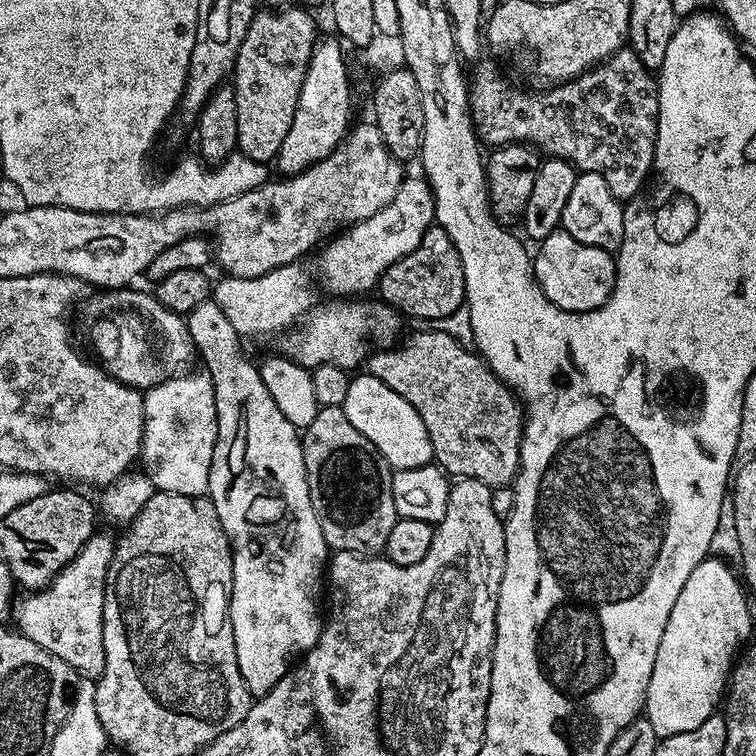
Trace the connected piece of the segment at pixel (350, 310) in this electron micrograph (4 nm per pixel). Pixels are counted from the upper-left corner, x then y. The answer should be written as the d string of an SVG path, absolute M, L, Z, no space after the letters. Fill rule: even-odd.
M340 302L337 308L328 308L325 312L320 309L320 306L313 307L306 316L308 325L301 332L292 330L283 337L283 339L285 338L284 348L282 348L283 355L291 356L303 368L309 370L323 364L333 364L339 368L356 370L355 368L359 364L361 367L367 361L374 346L377 349L393 347L401 335L401 313L383 302L354 303L358 302Z

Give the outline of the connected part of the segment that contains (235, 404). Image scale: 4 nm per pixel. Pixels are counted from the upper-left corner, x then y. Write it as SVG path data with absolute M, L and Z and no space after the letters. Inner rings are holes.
M208 299L202 302L202 306L194 306L186 314L188 321L188 333L192 339L192 345L196 347L199 359L204 359L203 371L207 372L212 379L214 386L214 406L218 410L218 438L214 442L214 458L210 462L210 486L207 497L212 501L214 510L218 510L218 518L222 522L222 530L228 535L228 543L232 546L232 599L228 601L228 617L232 623L232 633L234 634L234 646L238 654L238 670L246 682L249 692L253 697L259 698L278 683L285 676L289 668L293 667L303 657L305 652L309 652L315 646L320 637L322 627L322 600L320 604L320 591L326 588L326 569L330 559L330 549L326 538L322 538L322 526L318 522L318 514L310 502L310 486L306 482L306 466L302 458L301 433L282 415L282 410L274 403L274 398L270 398L270 390L266 390L266 382L262 382L259 367L255 363L251 364L246 357L240 353L240 343L242 337L240 333L230 326L226 314L216 305L215 299Z

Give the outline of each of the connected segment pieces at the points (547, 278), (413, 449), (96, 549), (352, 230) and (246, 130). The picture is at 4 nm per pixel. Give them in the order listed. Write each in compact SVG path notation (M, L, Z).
M562 230L551 232L547 238L539 241L537 248L540 249L532 256L532 269L542 294L546 294L546 298L554 302L554 306L567 312L589 312L602 306L610 298L616 285L616 258L613 253L598 246L586 246L586 242L578 242L578 238L570 238L570 234Z
M367 374L353 375L342 407L354 430L358 430L358 434L366 437L380 451L389 468L417 468L433 463L430 434L426 434L426 425L422 418L418 418L418 410L414 410L402 394L394 394L386 382Z
M93 534L80 553L48 583L47 588L29 591L14 604L15 627L30 642L62 658L84 678L98 678L104 672L102 646L102 606L104 579L112 561L114 540Z
M409 175L401 182L398 194L394 194L394 198L386 206L382 206L378 214L345 227L319 249L318 284L326 291L340 296L338 298L354 298L358 292L368 292L371 288L373 291L379 285L384 271L410 254L418 246L418 242L422 242L426 230L433 227L435 218L436 207L431 184L423 175Z
M288 8L285 12L257 11L250 22L250 30L246 30L246 38L242 38L234 69L238 102L236 147L243 155L261 162L275 161L282 138L286 138L290 122L294 122L302 78L306 78L306 66L317 39L311 14L300 8Z

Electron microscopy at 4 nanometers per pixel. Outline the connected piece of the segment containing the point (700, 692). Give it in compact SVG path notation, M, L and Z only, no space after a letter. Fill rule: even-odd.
M715 558L701 562L694 574L686 578L686 586L682 586L682 594L678 594L674 610L670 610L670 618L666 618L666 630L662 633L662 642L658 642L658 658L654 658L654 674L650 674L650 686L644 699L643 715L650 726L654 726L657 738L698 730L706 718L717 715L734 661L749 643L748 635L752 632L752 612L748 609L748 599L750 596L741 577L737 573L735 576L722 561Z

